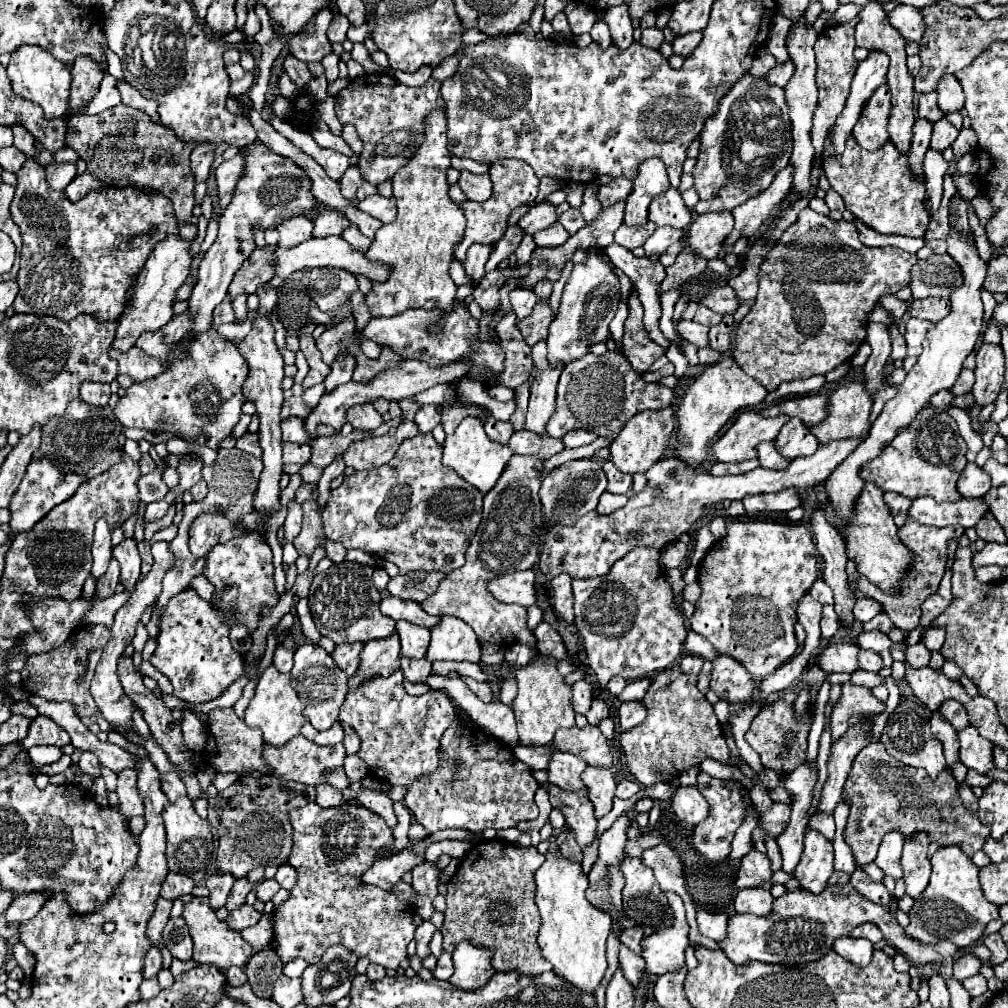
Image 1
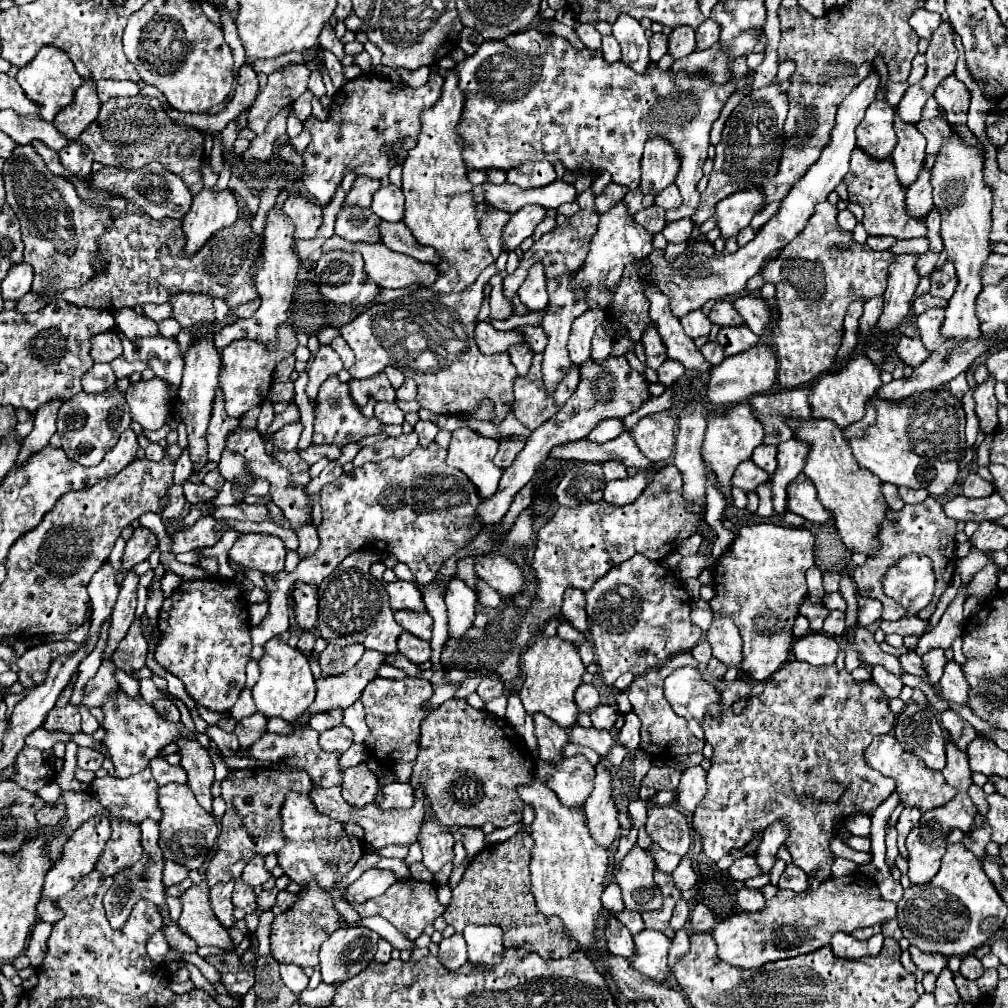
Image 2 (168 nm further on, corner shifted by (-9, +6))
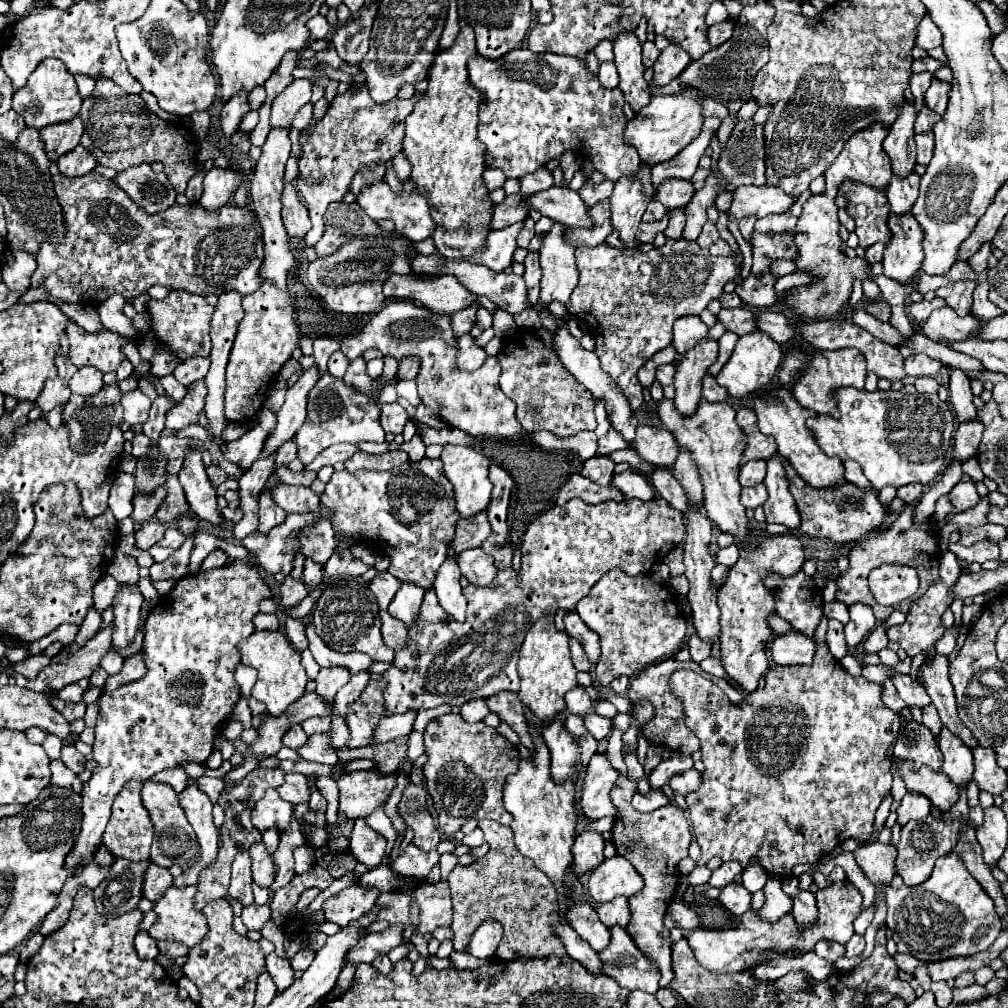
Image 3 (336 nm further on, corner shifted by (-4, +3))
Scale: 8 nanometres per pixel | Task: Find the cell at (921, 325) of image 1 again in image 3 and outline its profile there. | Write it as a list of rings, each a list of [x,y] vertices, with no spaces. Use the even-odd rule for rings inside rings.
[[[944,306],[940,310],[934,310],[922,328],[928,338],[956,342],[956,340],[966,340],[972,332],[978,332],[982,328],[980,324],[982,322],[972,314],[962,318],[950,306]]]

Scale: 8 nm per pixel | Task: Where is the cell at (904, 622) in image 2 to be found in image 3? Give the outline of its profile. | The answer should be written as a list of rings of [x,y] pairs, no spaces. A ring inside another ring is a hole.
[[[946,552],[946,554],[942,556],[942,560],[940,560],[940,582],[932,584],[932,586],[928,588],[928,592],[926,592],[922,598],[918,598],[916,602],[912,602],[910,612],[908,612],[908,616],[906,616],[906,622],[904,622],[902,626],[892,626],[892,628],[886,630],[888,638],[894,640],[894,642],[898,642],[900,648],[904,648],[908,656],[916,656],[916,654],[920,654],[920,652],[926,652],[926,660],[930,660],[930,658],[936,656],[934,644],[942,638],[942,634],[944,634],[944,630],[946,630],[944,624],[942,624],[942,614],[944,614],[946,608],[950,608],[950,604],[952,604],[952,600],[954,600],[954,596],[952,596],[952,586],[954,586],[954,582],[958,580],[960,574],[962,574],[962,572],[960,572],[958,558],[956,558],[952,552]]]

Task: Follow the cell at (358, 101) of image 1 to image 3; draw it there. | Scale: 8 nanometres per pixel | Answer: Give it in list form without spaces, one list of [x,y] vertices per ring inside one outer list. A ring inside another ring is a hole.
[[[364,86],[360,94],[336,96],[330,104],[326,116],[316,124],[314,132],[302,148],[302,158],[298,160],[300,176],[296,178],[296,188],[308,208],[312,230],[304,236],[306,246],[314,246],[324,234],[324,212],[330,202],[340,202],[350,188],[352,174],[360,166],[376,166],[390,162],[398,152],[402,152],[404,140],[404,120],[412,112],[412,106],[420,100],[420,94],[414,94],[410,100],[392,100],[384,106],[376,104]]]

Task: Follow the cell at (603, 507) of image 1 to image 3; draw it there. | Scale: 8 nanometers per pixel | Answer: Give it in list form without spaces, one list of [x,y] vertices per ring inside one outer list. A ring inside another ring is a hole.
[[[626,470],[622,474],[614,474],[612,478],[612,486],[624,490],[624,496],[626,500],[632,500],[632,498],[638,498],[638,500],[652,500],[656,496],[656,490],[652,488],[650,480],[636,472],[636,470]]]

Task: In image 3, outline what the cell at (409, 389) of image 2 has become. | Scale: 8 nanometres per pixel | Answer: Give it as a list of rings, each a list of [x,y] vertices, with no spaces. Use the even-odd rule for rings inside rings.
[[[406,356],[400,360],[398,372],[402,376],[402,380],[412,380],[418,376],[420,372],[420,358],[418,356]]]

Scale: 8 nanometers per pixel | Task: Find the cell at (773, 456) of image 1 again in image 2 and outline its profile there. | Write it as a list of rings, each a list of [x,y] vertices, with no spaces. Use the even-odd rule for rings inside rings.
[[[761,445],[761,447],[757,447],[751,459],[771,475],[777,469],[777,445]]]

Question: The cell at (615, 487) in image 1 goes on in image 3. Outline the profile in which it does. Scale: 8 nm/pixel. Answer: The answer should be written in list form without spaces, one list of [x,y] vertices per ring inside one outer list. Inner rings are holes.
[[[594,456],[584,462],[580,474],[600,486],[608,486],[614,476],[614,460],[608,456]]]

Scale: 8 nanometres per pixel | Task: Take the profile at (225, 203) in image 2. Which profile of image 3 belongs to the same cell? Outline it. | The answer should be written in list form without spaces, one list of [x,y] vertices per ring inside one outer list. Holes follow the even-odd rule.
[[[232,162],[228,168],[214,166],[204,176],[204,194],[200,198],[200,204],[208,210],[218,210],[220,206],[230,202],[236,190],[238,190],[238,172],[232,166]]]

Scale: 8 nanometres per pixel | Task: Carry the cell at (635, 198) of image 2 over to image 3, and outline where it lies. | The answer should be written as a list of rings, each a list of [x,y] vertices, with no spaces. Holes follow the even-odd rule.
[[[706,118],[700,136],[696,140],[692,140],[680,154],[676,154],[676,158],[670,158],[666,162],[654,164],[652,166],[654,188],[664,178],[684,178],[684,180],[690,180],[694,176],[694,172],[698,170],[698,162],[704,156],[706,148],[710,146],[710,140],[714,138],[714,134],[720,128],[720,124],[722,124],[722,120],[718,120],[718,118]]]

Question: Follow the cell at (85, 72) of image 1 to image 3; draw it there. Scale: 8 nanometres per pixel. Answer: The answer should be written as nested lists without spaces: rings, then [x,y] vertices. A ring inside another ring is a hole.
[[[76,116],[72,122],[60,122],[56,126],[46,126],[44,130],[40,130],[40,140],[44,144],[44,152],[46,156],[56,162],[60,156],[68,154],[72,148],[76,148],[80,144],[80,134],[82,134],[84,126],[80,116]]]

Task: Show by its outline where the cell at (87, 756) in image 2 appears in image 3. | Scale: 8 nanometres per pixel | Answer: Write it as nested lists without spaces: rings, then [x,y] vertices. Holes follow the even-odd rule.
[[[64,744],[62,746],[62,756],[60,760],[74,772],[74,774],[80,774],[84,770],[84,764],[86,764],[86,758],[72,746],[72,744]]]

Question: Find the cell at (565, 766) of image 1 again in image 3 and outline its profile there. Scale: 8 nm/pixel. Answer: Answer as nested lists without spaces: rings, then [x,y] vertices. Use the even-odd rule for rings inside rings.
[[[504,690],[500,694],[494,694],[492,698],[488,698],[488,710],[494,712],[500,718],[500,722],[506,722],[518,734],[522,746],[526,746],[530,750],[532,738],[528,734],[528,722],[524,716],[524,706],[522,706],[516,692]]]

